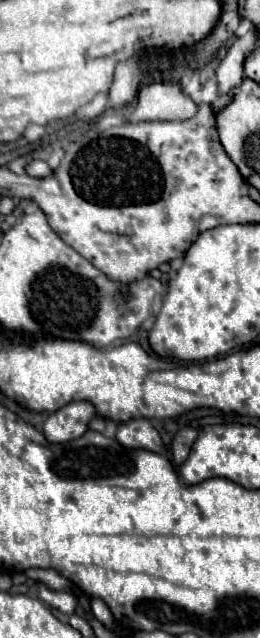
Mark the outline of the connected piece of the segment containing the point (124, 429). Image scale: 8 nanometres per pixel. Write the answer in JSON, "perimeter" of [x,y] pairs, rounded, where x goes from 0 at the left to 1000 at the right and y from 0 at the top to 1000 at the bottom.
{"perimeter":[[[523,655],[523,658],[454,665],[446,690],[485,702],[546,702],[546,705],[577,705],[577,708],[585,708],[585,702],[623,702],[623,708],[631,708],[608,677],[562,655]]]}

